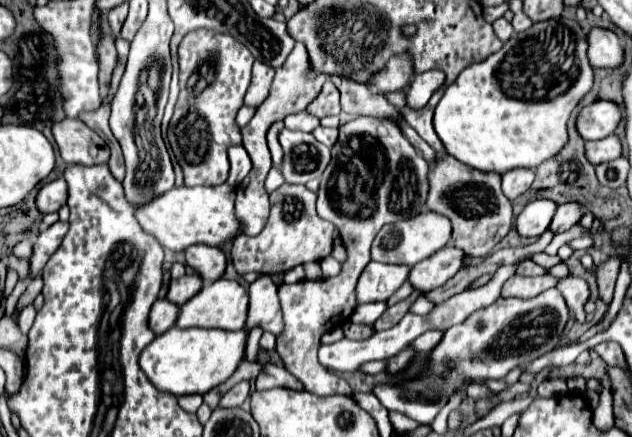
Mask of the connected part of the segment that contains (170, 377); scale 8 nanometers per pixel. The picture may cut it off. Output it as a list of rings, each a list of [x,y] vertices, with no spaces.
[[[170,328],[156,336],[148,348],[140,354],[138,362],[146,378],[160,390],[174,396],[186,394],[206,394],[208,390],[226,382],[240,360],[244,358],[246,332],[224,332],[222,329]]]

